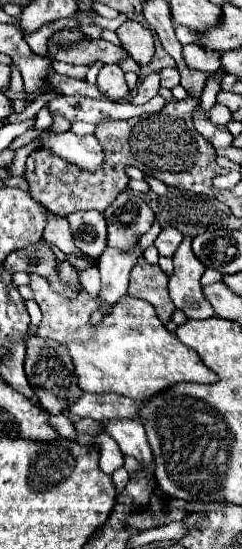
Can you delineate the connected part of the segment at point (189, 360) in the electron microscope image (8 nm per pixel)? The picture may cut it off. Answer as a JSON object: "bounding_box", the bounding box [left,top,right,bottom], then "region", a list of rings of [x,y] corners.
{"bounding_box":[29,262,217,402],"region":[[[69,262],[59,264],[59,274],[65,284],[79,288],[81,292],[75,300],[65,300],[51,290],[45,278],[31,274],[29,286],[35,292],[35,300],[43,312],[37,336],[57,340],[69,348],[81,390],[93,394],[121,394],[133,398],[135,402],[145,402],[145,398],[153,398],[153,394],[159,394],[177,382],[217,382],[217,374],[203,366],[199,354],[193,348],[181,344],[175,334],[167,332],[149,302],[123,296],[121,302],[113,306],[113,314],[103,318],[99,326],[91,326],[89,316],[101,306],[101,300],[93,300],[81,288],[77,272]]]}

